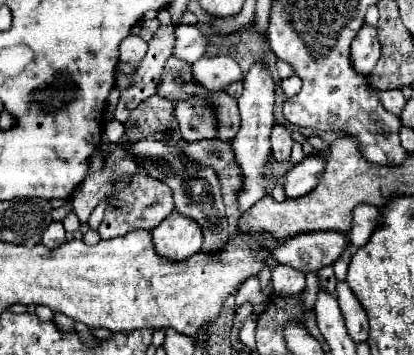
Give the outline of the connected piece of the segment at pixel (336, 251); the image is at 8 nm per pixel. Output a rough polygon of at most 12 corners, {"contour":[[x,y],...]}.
{"contour":[[301,233],[267,245],[277,263],[309,273],[351,245],[345,233]]}

